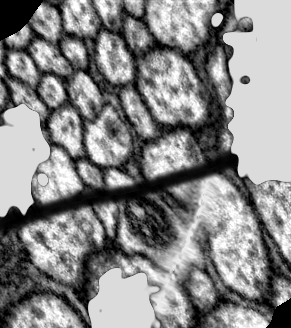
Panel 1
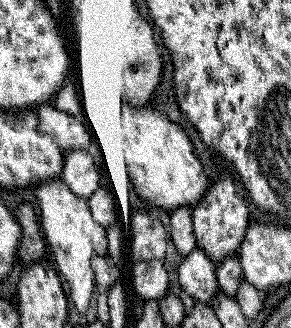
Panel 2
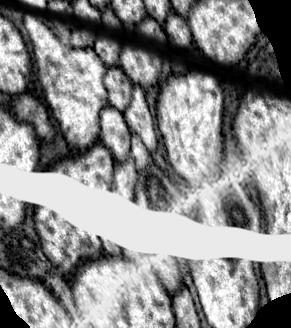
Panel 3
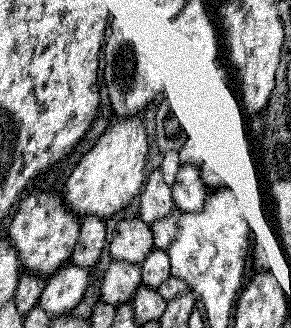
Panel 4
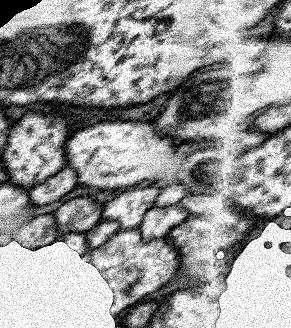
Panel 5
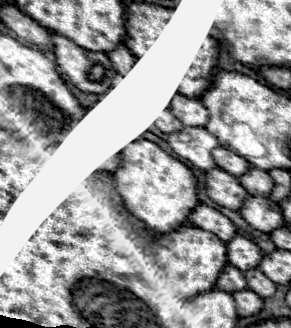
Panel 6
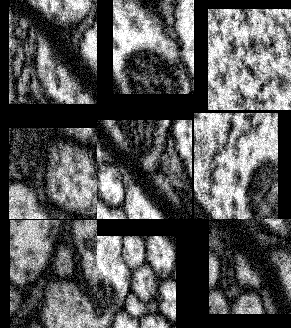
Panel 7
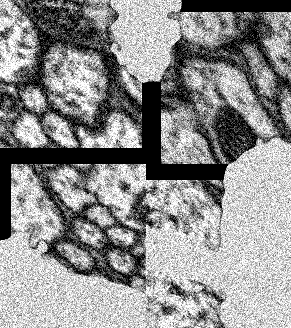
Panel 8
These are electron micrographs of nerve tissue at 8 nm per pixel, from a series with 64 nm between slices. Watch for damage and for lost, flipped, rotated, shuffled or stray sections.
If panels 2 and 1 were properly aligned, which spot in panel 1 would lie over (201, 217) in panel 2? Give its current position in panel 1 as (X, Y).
(154, 105)

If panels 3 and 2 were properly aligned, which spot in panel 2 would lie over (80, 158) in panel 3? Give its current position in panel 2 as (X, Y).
(34, 179)

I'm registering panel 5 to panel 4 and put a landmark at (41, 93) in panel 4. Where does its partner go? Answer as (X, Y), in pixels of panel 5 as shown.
(131, 44)

